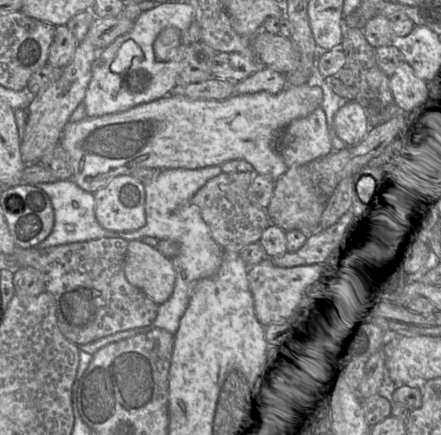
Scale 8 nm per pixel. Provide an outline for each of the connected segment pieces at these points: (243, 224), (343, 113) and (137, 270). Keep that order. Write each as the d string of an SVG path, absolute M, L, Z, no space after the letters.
M254 171L222 172L210 179L193 197L212 237L224 251L240 253L249 244L259 242L263 231L270 224L266 209L254 205L248 198L247 190L253 176Z
M355 100L347 102L334 115L334 130L346 146L359 144L369 131L365 109Z
M141 240L128 243L124 273L130 284L158 305L165 303L174 291L176 272L172 260Z

